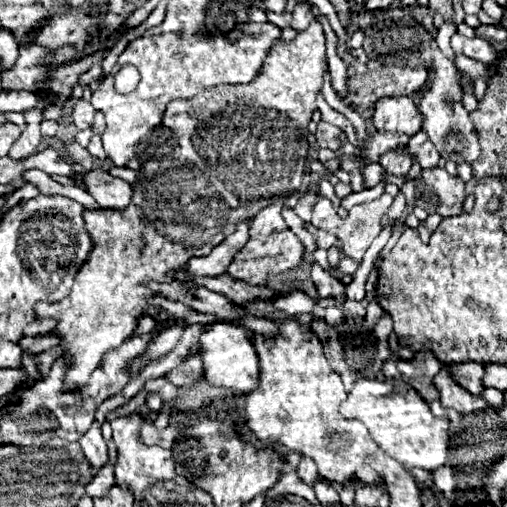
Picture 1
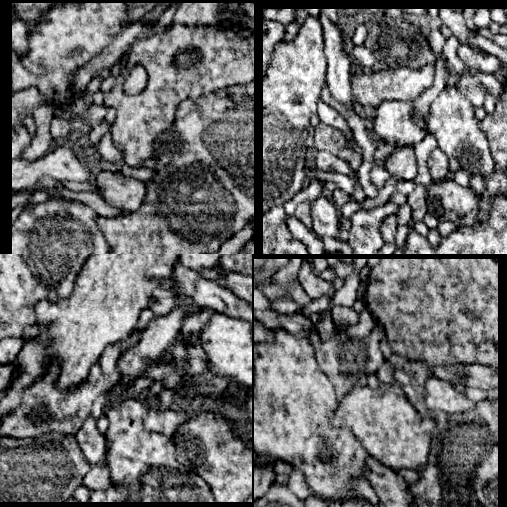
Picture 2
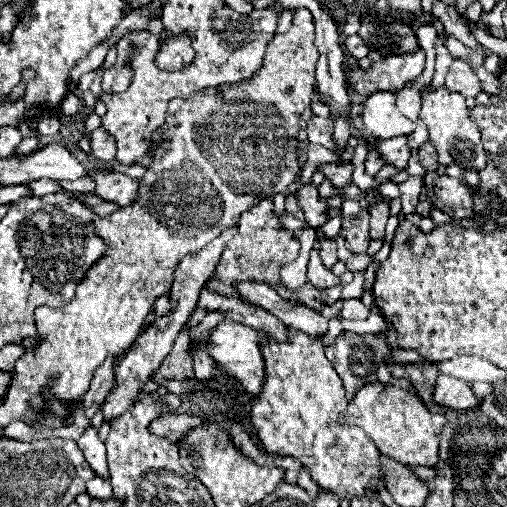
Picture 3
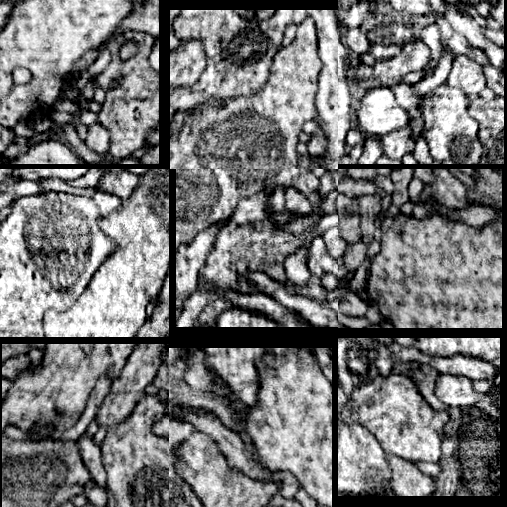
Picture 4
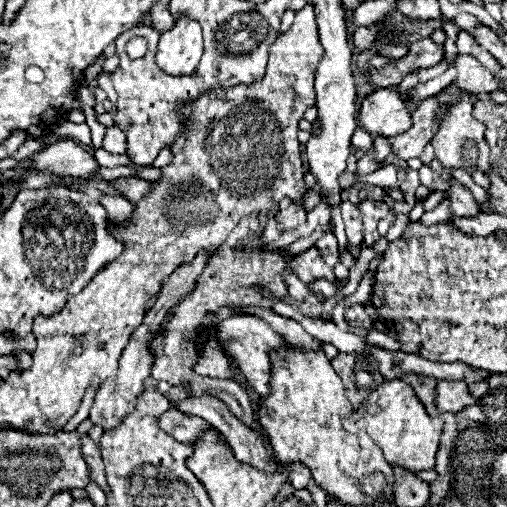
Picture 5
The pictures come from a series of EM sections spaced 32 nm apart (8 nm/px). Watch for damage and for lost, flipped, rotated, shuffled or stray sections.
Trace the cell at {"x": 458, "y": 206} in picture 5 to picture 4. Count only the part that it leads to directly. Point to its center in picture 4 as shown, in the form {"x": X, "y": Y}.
{"x": 446, "y": 189}

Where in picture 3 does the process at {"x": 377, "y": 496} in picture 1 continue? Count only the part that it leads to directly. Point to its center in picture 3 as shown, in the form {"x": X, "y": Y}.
{"x": 366, "y": 506}

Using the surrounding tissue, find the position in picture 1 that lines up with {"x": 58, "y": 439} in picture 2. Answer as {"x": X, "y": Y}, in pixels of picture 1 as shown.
{"x": 63, "y": 446}

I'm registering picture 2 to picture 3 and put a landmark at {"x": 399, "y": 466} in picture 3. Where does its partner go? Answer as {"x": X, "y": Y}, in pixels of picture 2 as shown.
{"x": 390, "y": 471}

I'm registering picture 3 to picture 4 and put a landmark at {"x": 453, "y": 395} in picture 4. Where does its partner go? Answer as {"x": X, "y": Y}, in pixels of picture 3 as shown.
{"x": 452, "y": 399}

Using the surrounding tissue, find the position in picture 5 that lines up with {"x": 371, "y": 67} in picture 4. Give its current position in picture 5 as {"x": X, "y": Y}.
{"x": 376, "y": 69}

